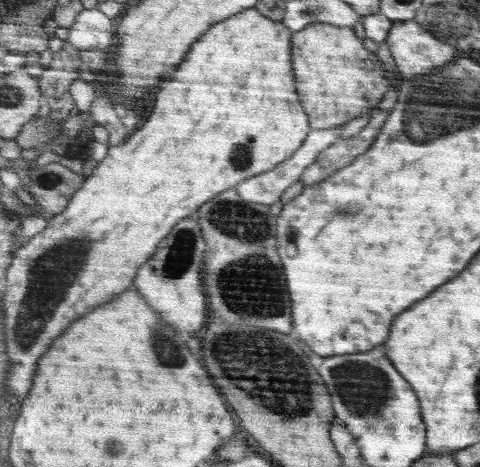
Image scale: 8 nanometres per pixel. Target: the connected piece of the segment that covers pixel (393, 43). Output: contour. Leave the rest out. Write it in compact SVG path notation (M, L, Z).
M415 19L393 21L385 43L396 63L396 72L404 78L414 78L416 75L428 75L430 72L438 71L444 66L454 63L456 58L462 54L462 50L458 47L448 44L447 41L441 41L439 37L428 32L423 25L418 24Z

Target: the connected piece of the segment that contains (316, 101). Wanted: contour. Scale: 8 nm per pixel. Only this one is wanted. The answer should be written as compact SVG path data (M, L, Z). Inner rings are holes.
M312 23L304 30L296 31L296 84L300 84L300 100L304 100L304 108L308 108L308 116L312 116L314 130L328 130L344 125L362 114L378 110L378 102L384 98L388 90L393 90L392 84L398 80L393 72L378 68L378 58L364 48L364 44L354 36L350 27L335 24ZM362 60L370 60L376 68L362 70Z

